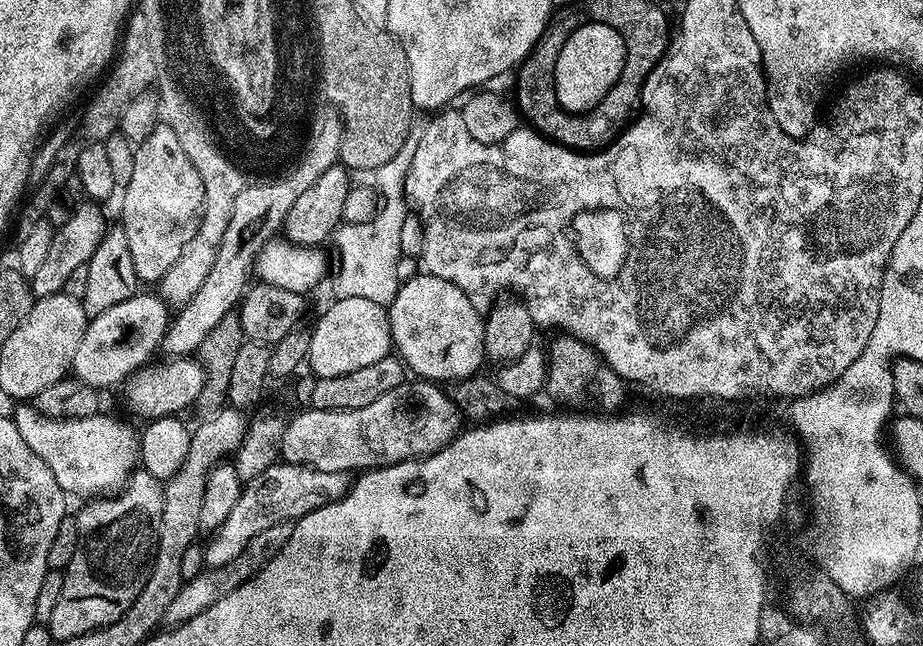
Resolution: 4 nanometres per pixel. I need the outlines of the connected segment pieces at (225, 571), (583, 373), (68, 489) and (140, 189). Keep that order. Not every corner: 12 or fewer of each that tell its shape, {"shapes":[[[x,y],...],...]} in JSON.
{"shapes":[[[278,522],[232,562],[201,571],[166,606],[163,623],[190,622],[258,574],[292,533]],[[586,342],[546,344],[546,396],[616,414],[626,381]],[[112,416],[11,420],[69,497],[107,498],[138,464],[138,436]],[[174,130],[136,148],[123,185],[137,281],[195,236],[204,184]]]}

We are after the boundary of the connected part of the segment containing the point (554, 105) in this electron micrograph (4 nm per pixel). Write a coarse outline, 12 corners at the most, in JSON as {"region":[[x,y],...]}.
{"region":[[535,52],[516,73],[516,105],[541,135],[579,152],[608,147],[636,118],[644,88],[624,84],[616,116],[569,113]]}

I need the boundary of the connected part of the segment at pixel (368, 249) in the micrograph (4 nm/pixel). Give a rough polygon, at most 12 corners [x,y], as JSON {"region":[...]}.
{"region":[[338,227],[332,296],[384,307],[401,286],[401,240]]}

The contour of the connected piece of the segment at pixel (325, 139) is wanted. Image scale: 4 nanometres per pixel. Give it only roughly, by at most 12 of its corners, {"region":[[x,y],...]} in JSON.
{"region":[[323,131],[290,177],[250,186],[210,274],[171,317],[162,352],[188,358],[244,299],[290,206],[337,167]]}

